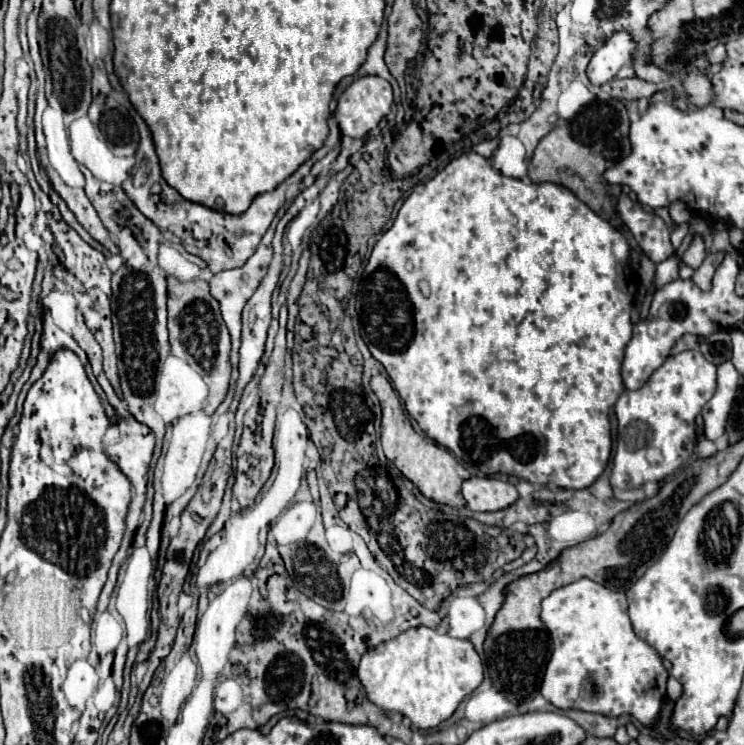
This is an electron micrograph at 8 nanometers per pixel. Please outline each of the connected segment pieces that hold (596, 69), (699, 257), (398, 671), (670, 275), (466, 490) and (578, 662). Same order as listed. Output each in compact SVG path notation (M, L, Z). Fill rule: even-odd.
M614 33L590 59L586 75L592 85L604 85L610 81L622 65L630 63L632 51L636 43L630 39L628 33Z
M694 237L692 245L690 245L690 247L688 247L688 251L684 253L682 261L684 261L688 267L694 267L694 269L698 269L698 267L702 265L702 261L704 261L706 254L707 252L705 244L702 243L702 237Z
M412 627L366 651L358 665L366 697L388 713L416 717L418 729L434 729L446 721L460 701L484 679L484 665L466 639L454 639L430 627Z
M674 253L656 266L653 284L658 288L679 277L680 258Z
M470 477L462 483L462 495L472 511L500 511L518 499L512 483L492 477Z
M580 579L552 591L542 601L540 619L550 631L554 645L540 689L552 705L602 713L606 717L628 713L646 727L658 719L668 671L662 665L660 653L636 637L624 593L610 591L590 579Z

